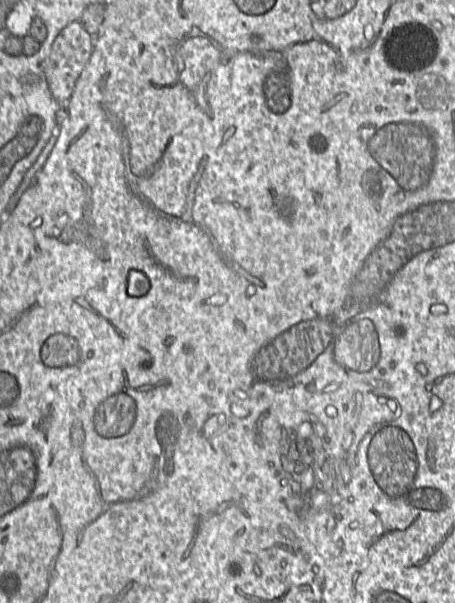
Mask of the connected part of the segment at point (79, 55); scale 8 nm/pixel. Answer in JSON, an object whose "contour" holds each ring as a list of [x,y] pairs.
{"contour":[[[79,21],[69,23],[55,38],[43,70],[50,92],[60,105],[71,97],[93,48],[94,37]]]}

